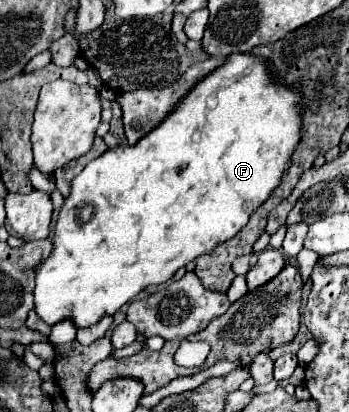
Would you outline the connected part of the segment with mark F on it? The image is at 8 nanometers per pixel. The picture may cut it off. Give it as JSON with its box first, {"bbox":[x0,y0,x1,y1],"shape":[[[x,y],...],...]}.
{"bbox":[35,53,303,327],"shape":[[[231,53],[225,57],[225,63],[199,79],[173,107],[173,111],[163,119],[161,125],[157,125],[153,131],[149,131],[143,139],[139,139],[133,147],[119,147],[109,149],[101,157],[93,159],[71,183],[71,195],[65,199],[65,205],[55,221],[55,241],[51,257],[39,267],[37,271],[37,285],[35,285],[35,311],[37,315],[49,323],[55,325],[57,321],[71,317],[77,327],[89,327],[97,323],[105,313],[115,313],[123,303],[131,301],[139,291],[143,291],[147,285],[161,285],[169,281],[177,269],[185,267],[187,263],[195,261],[201,255],[211,253],[221,243],[229,241],[235,233],[239,233],[247,219],[269,199],[269,195],[275,191],[275,187],[281,185],[283,177],[287,175],[287,169],[291,167],[291,155],[301,139],[301,127],[303,127],[303,93],[299,87],[289,85],[281,81],[279,75],[273,73],[273,67],[267,59],[261,55],[249,55],[249,53]]]}

